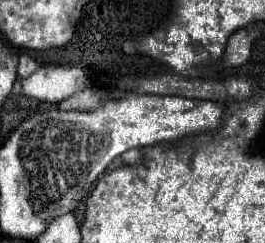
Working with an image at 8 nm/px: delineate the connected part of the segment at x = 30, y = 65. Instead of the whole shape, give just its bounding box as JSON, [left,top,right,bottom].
[19,55,39,79]

